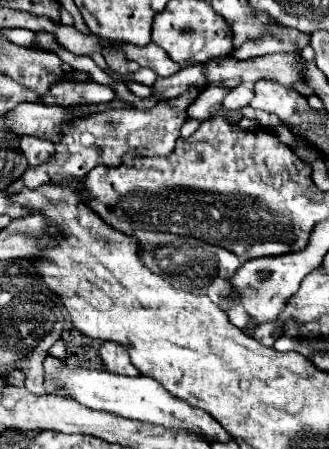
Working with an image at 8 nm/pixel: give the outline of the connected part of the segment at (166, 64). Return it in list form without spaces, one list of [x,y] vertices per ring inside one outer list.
[[[149,43],[147,47],[135,47],[135,45],[123,45],[121,47],[127,55],[127,59],[139,63],[139,67],[149,67],[153,69],[159,77],[169,77],[175,75],[181,67],[177,67],[177,63],[173,63],[173,59],[169,59],[169,55],[165,55],[165,51],[161,51],[161,47],[157,47],[155,43]]]

